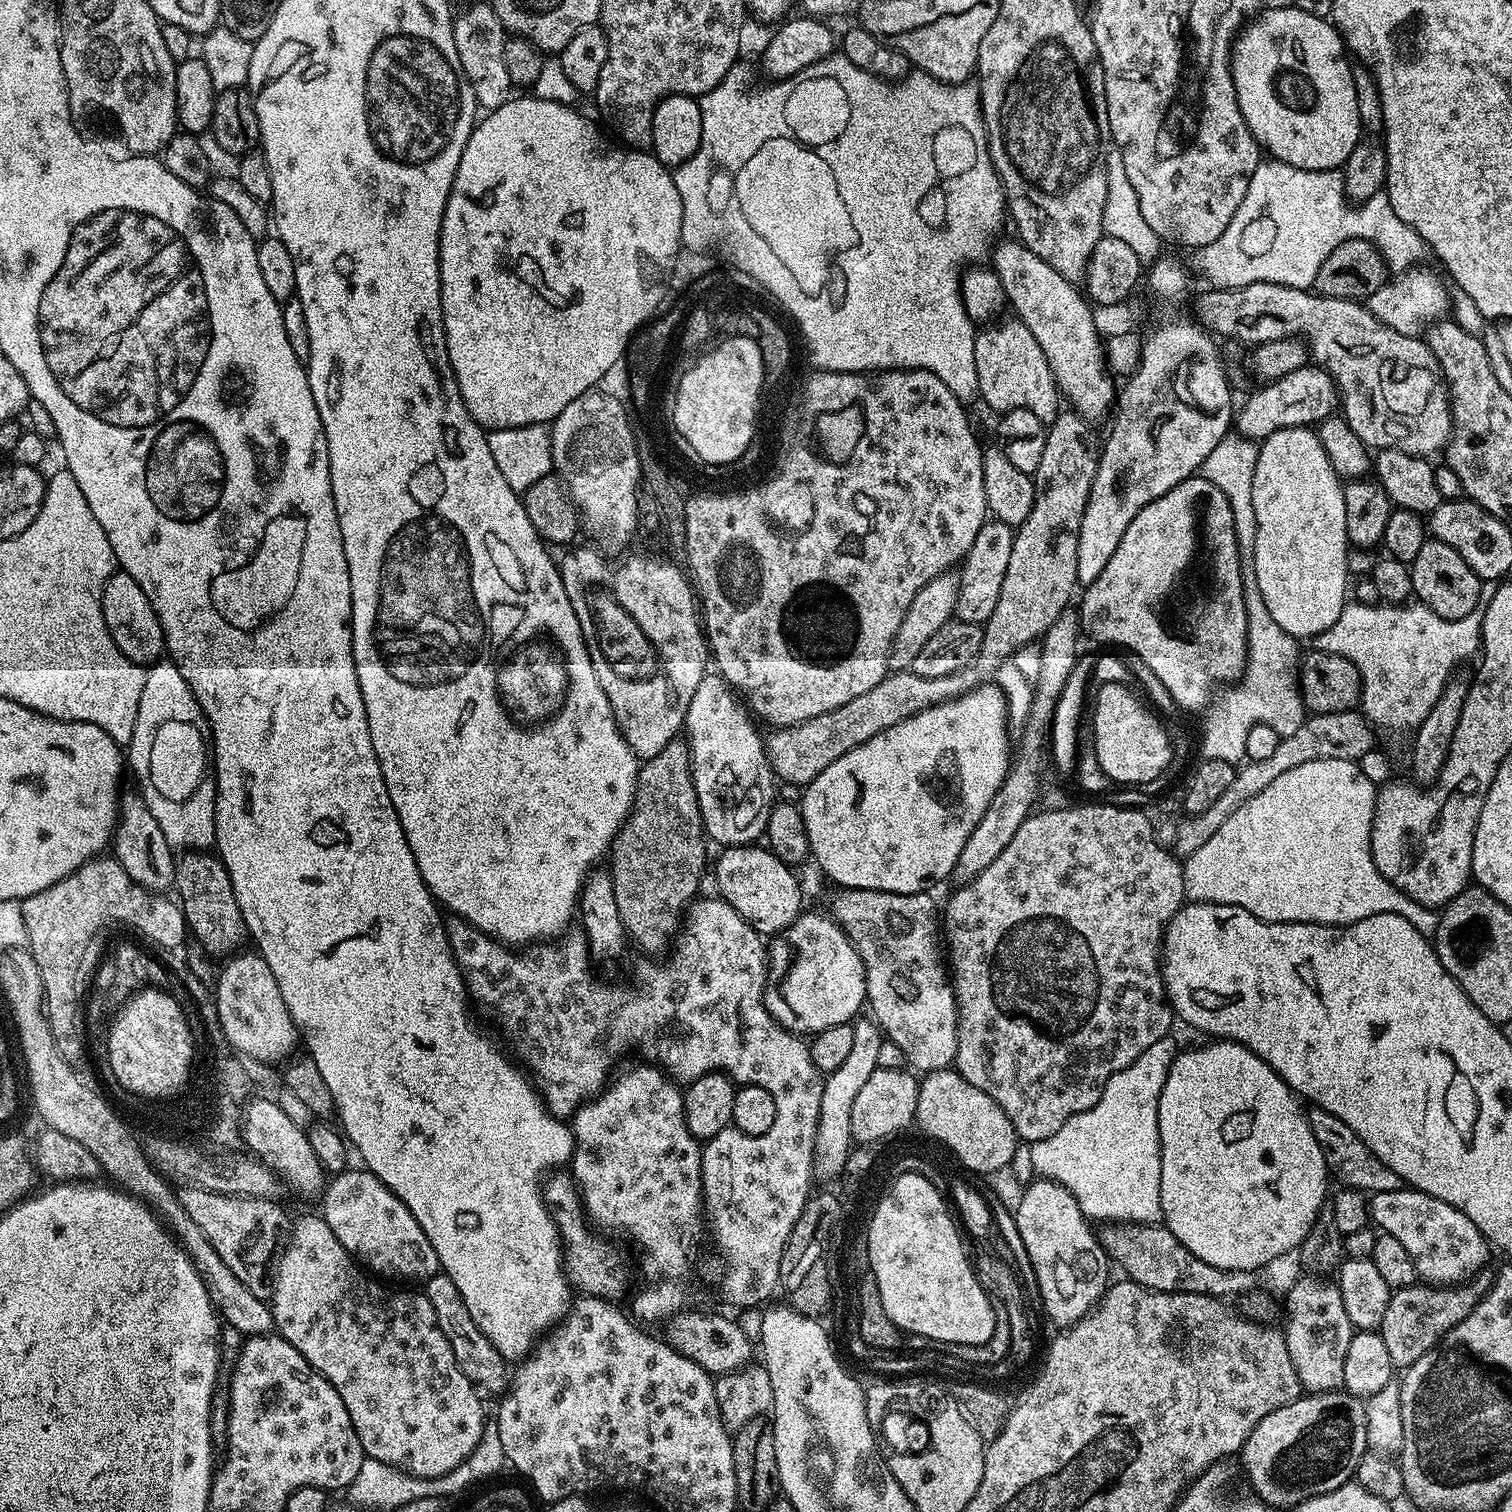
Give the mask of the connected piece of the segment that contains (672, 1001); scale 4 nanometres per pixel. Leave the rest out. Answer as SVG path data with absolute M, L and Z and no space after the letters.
M697 898L688 905L686 919L683 921L682 931L675 941L674 951L667 957L669 960L665 964L638 965L636 968L636 985L633 988L615 988L612 984L603 984L600 980L592 980L594 964L590 959L588 939L584 936L583 931L569 930L555 942L540 942L527 950L513 950L509 945L502 944L499 940L493 940L485 932L479 932L473 924L468 924L459 918L449 919L446 924L446 931L452 953L456 956L460 972L464 975L464 982L468 985L469 997L475 1003L477 1000L486 1011L492 1012L493 1018L500 1023L501 1030L506 1035L512 1036L513 1042L516 1043L517 1053L515 1052L515 1055L517 1057L524 1056L525 1062L523 1061L523 1063L530 1069L533 1077L548 1076L548 1080L552 1080L552 1084L607 1085L610 1080L610 1073L613 1071L612 1059L619 1052L626 1051L627 1048L637 1048L644 1055L641 1057L645 1061L655 1062L677 1082L681 1076L693 1076L697 1080L706 1075L707 1072L723 1072L731 1077L733 1081L757 1084L766 1090L770 1090L770 1094L774 1094L774 1102L776 1103L774 1126L770 1126L770 1130L766 1134L758 1134L757 1136L741 1135L739 1137L740 1148L716 1148L713 1150L712 1156L710 1152L710 1154L705 1155L702 1162L702 1186L704 1187L706 1220L710 1225L711 1239L712 1236L716 1239L716 1244L720 1247L721 1254L724 1255L724 1264L728 1267L728 1273L725 1274L720 1288L724 1291L725 1298L736 1308L752 1308L755 1304L770 1299L775 1294L776 1287L779 1284L781 1287L782 1284L782 1269L780 1266L782 1250L790 1238L790 1230L794 1230L794 1224L798 1222L798 1214L802 1214L802 1210L806 1206L810 1195L808 1187L814 1184L812 1159L814 1158L814 1142L818 1134L818 1110L822 1110L824 1076L819 1066L815 1064L809 1041L803 1035L783 1028L770 1014L768 1007L764 1005L764 987L768 981L768 957L765 941L760 941L763 940L761 933L753 930L751 924L740 917L738 910L734 910L734 906L730 906L726 901L719 898L713 898L713 900Z

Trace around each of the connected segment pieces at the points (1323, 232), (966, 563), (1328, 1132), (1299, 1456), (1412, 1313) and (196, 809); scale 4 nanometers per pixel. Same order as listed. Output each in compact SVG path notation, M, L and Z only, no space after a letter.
M1268 158L1260 163L1258 170L1254 170L1254 178L1250 178L1250 190L1246 190L1246 198L1242 198L1242 206L1238 206L1238 214L1234 214L1234 218L1230 218L1230 226L1226 226L1226 230L1222 230L1222 238L1214 238L1214 242L1210 242L1210 246L1195 249L1194 256L1196 256L1197 270L1212 283L1209 285L1216 288L1241 288L1242 286L1250 286L1254 282L1274 282L1282 286L1308 290L1312 288L1314 278L1318 274L1318 266L1322 266L1322 262L1326 262L1326 258L1332 253L1334 246L1338 246L1347 240L1365 240L1375 244L1377 250L1383 254L1389 269L1396 274L1407 273L1409 268L1419 265L1423 261L1420 259L1423 258L1424 252L1426 256L1424 239L1410 226L1406 226L1406 222L1402 222L1402 218L1398 218L1398 214L1394 214L1394 206L1390 206L1387 191L1376 192L1369 200L1361 200L1355 204L1350 202L1348 195L1344 193L1344 178L1339 171L1311 172L1310 170L1302 170L1289 164L1283 164L1281 160Z
M995 518L986 519L978 530L972 548L962 560L964 569L960 568L958 572L960 589L955 619L983 625L990 618L990 614L994 614L994 606L998 606L998 594L1002 590L1002 578L1006 578L1006 566L1010 563L1013 535L1013 525L1004 524Z
M1315 1106L1309 1107L1306 1115L1329 1173L1335 1179L1337 1176L1345 1189L1352 1189L1359 1194L1371 1194L1405 1187L1403 1178L1394 1174L1394 1170L1390 1170L1390 1166L1386 1166L1386 1162L1382 1162L1382 1158L1378 1158L1378 1154L1374 1154L1374 1150L1370 1150L1370 1146L1366 1146L1366 1142L1362 1142L1362 1138L1358 1138L1350 1126L1346 1126L1346 1122L1342 1122L1342 1118L1334 1118L1334 1114Z
M1346 1391L1313 1392L1301 1395L1299 1400L1290 1402L1274 1414L1266 1414L1248 1436L1238 1453L1238 1461L1244 1467L1244 1476L1253 1488L1255 1499L1268 1505L1269 1509L1295 1509L1297 1504L1315 1496L1330 1494L1355 1477L1358 1462L1369 1451L1366 1438L1366 1410L1364 1400L1351 1396Z
M1481 1270L1469 1280L1455 1286L1433 1286L1417 1282L1408 1288L1398 1288L1393 1291L1390 1302L1386 1306L1386 1315L1382 1317L1378 1329L1382 1342L1386 1342L1386 1351L1390 1353L1393 1369L1406 1370L1411 1364L1418 1362L1418 1358L1422 1358L1422 1354L1426 1354L1426 1350L1430 1350L1435 1344L1440 1343L1441 1338L1451 1328L1458 1326L1458 1322L1462 1322L1462 1318L1466 1318L1466 1314L1470 1314L1470 1310L1474 1310L1474 1306L1478 1306L1478 1302L1483 1300L1484 1295L1492 1289L1494 1283L1493 1277L1487 1276L1486 1273L1487 1271Z
M157 662L146 671L146 686L142 686L142 702L138 702L138 718L134 722L134 734L132 741L126 746L126 760L130 765L130 772L136 775L140 783L139 795L144 797L146 806L158 818L158 826L162 826L162 834L166 834L166 842L174 850L208 850L216 843L216 777L214 775L214 764L210 759L210 744L205 733L209 731L208 722L204 718L204 711L198 706L190 686L182 678L182 674L171 662Z

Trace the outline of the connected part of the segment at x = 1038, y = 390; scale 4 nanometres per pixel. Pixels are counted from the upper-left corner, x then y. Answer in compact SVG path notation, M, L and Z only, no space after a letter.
M1019 318L1011 319L1001 319L977 331L974 366L980 387L979 399L984 399L996 414L1021 408L1030 410L1030 414L1036 415L1045 426L1050 426L1062 411L1062 393L1046 362L1046 354L1042 354L1042 346L1038 346L1038 338L1030 334L1028 327Z

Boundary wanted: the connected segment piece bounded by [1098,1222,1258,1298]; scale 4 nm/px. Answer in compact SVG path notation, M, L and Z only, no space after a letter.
M1117 1223L1115 1226L1104 1226L1099 1229L1098 1239L1100 1245L1108 1253L1109 1261L1121 1268L1123 1275L1136 1284L1146 1286L1150 1290L1159 1292L1189 1292L1203 1296L1217 1298L1239 1298L1246 1292L1257 1287L1256 1272L1246 1270L1226 1270L1218 1266L1210 1266L1210 1262L1202 1262L1174 1234L1165 1228L1163 1223L1130 1224Z

